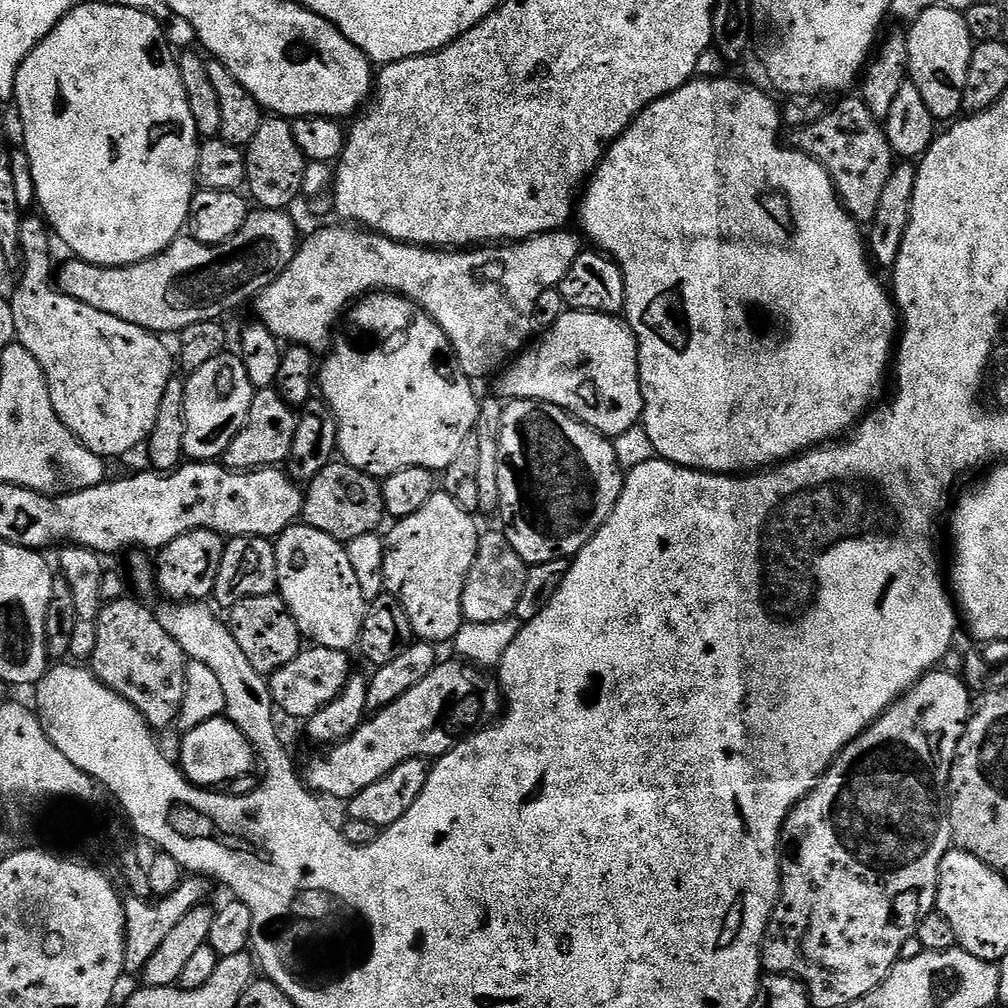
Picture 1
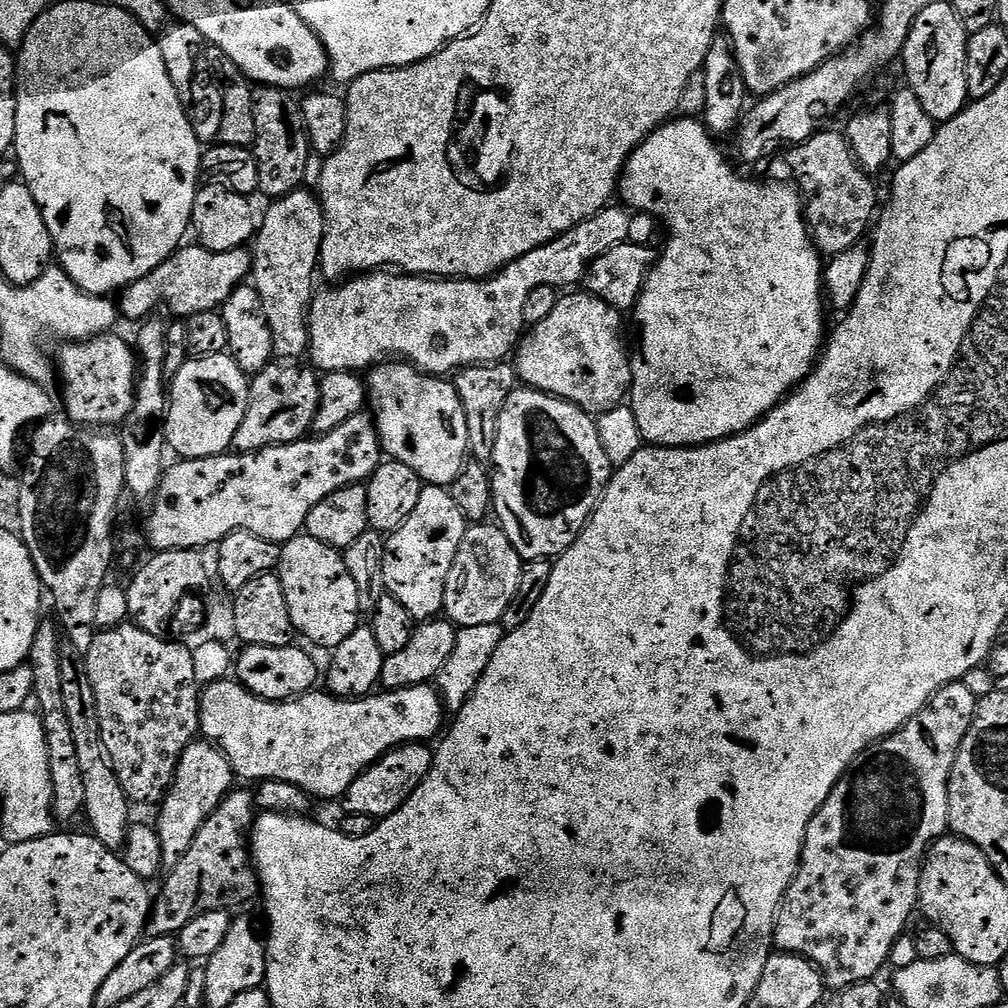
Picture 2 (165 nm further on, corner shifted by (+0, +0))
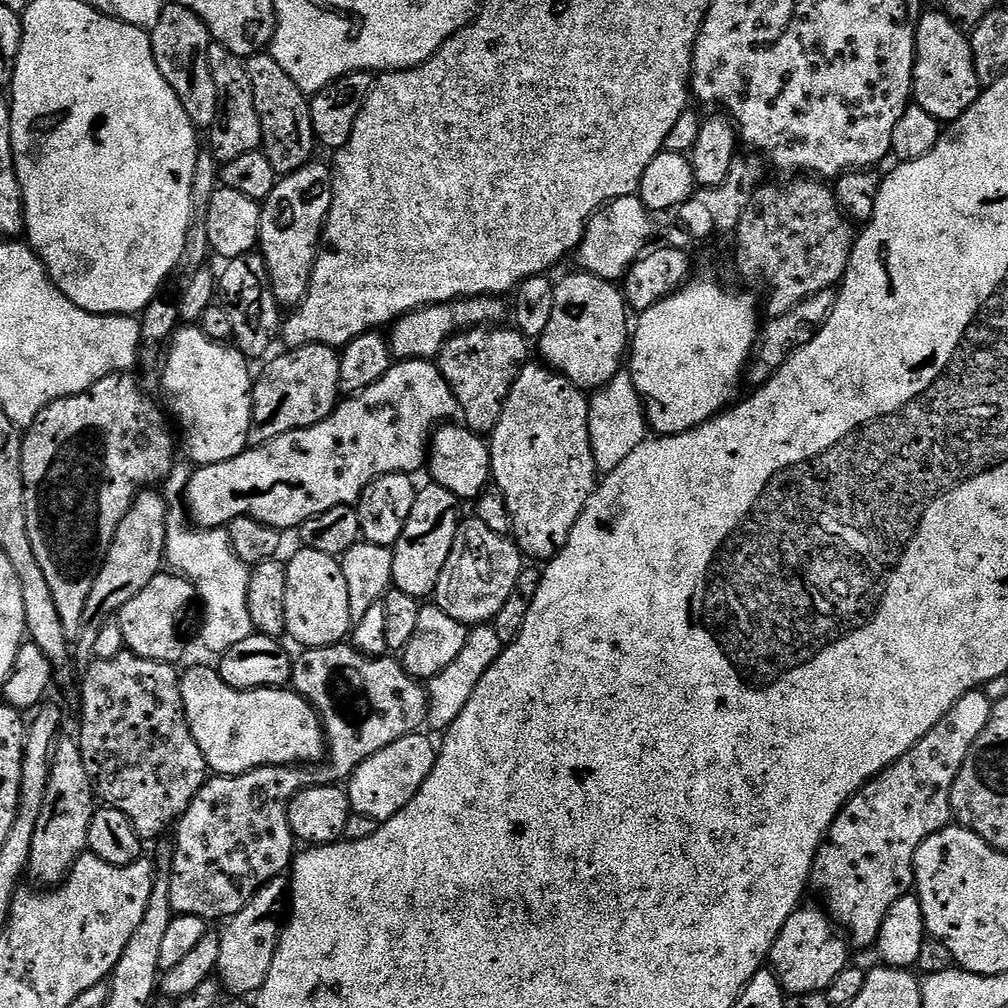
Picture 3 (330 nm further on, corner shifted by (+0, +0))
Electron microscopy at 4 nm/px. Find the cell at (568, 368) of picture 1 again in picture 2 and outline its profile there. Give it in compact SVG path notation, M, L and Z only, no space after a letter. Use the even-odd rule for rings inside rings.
M572 290L561 295L550 315L531 325L515 349L517 377L527 387L559 396L589 414L621 407L632 386L632 361L629 349L624 349L620 320L622 313L618 309L586 291Z

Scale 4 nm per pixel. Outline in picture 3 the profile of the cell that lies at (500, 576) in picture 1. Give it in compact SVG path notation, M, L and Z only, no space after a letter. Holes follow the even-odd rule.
M475 518L465 519L438 578L434 593L436 607L466 626L492 622L515 589L522 569L520 560L522 553L508 536L486 530Z

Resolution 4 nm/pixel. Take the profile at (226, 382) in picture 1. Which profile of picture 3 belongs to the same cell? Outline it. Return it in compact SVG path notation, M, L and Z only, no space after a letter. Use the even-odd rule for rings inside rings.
M196 326L181 327L171 337L167 352L168 361L164 364L167 411L184 431L182 448L188 451L187 459L193 465L203 466L226 462L245 452L249 447L254 383L253 373L248 373L246 357L235 347L216 344L206 338L206 334Z

